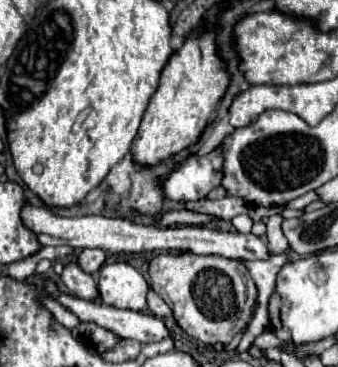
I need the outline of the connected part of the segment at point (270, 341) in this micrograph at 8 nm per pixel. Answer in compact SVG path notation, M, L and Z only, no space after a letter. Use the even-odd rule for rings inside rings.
M265 330L263 334L259 334L255 340L253 340L255 346L261 346L261 348L277 348L277 346L283 346L277 336L273 336L271 330Z

